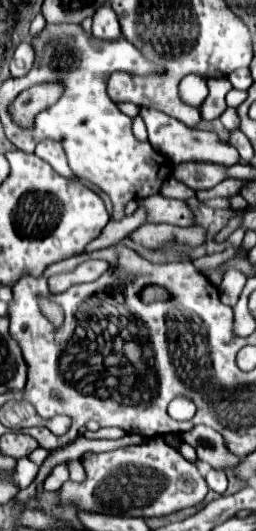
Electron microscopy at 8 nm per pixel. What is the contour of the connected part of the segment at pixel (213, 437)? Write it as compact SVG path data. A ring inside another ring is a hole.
M194 426L194 430L182 434L182 440L196 450L198 460L204 460L214 468L238 464L238 458L226 450L222 436L208 426Z

